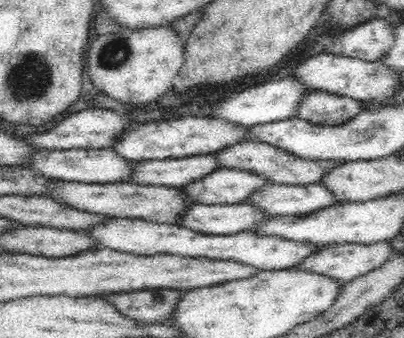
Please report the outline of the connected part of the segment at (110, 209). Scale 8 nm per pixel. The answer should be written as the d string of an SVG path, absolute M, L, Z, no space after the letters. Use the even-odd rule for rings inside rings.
M61 181L54 191L48 194L49 197L68 204L73 208L85 210L85 212L109 216L110 218L131 218L145 220L147 222L155 222L157 224L165 225L180 225L181 218L185 218L185 214L189 214L189 210L193 210L192 206L197 204L188 194L187 190L181 187L173 186L155 186L153 184L139 184L135 182L120 182L111 184L87 184L80 182Z

